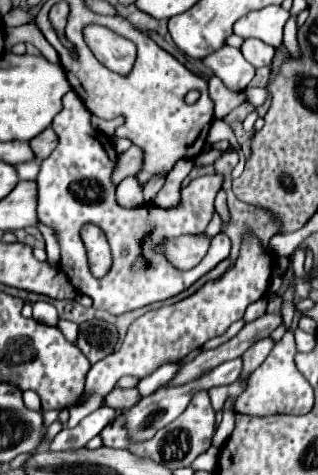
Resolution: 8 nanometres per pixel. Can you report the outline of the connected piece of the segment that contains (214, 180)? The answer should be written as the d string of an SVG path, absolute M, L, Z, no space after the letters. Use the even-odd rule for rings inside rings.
M74 91L64 95L64 109L54 117L52 129L58 135L58 145L48 159L42 161L38 173L38 219L40 223L52 227L60 239L62 259L60 271L66 273L70 283L78 293L94 299L94 309L104 309L112 315L122 315L138 307L170 299L190 285L194 285L202 275L214 269L220 261L230 255L230 239L226 235L216 235L206 257L190 271L174 269L164 255L156 249L162 239L178 237L184 233L200 233L208 227L214 215L216 191L222 189L222 175L204 175L190 181L188 187L181 189L181 201L174 209L160 209L154 205L124 209L116 203L114 185L110 181L112 169L116 165L116 151L108 137L92 127L90 111L74 95ZM84 223L98 225L112 247L114 265L110 275L96 279L90 273L86 249L80 239L80 227ZM122 251L128 251L124 257Z

